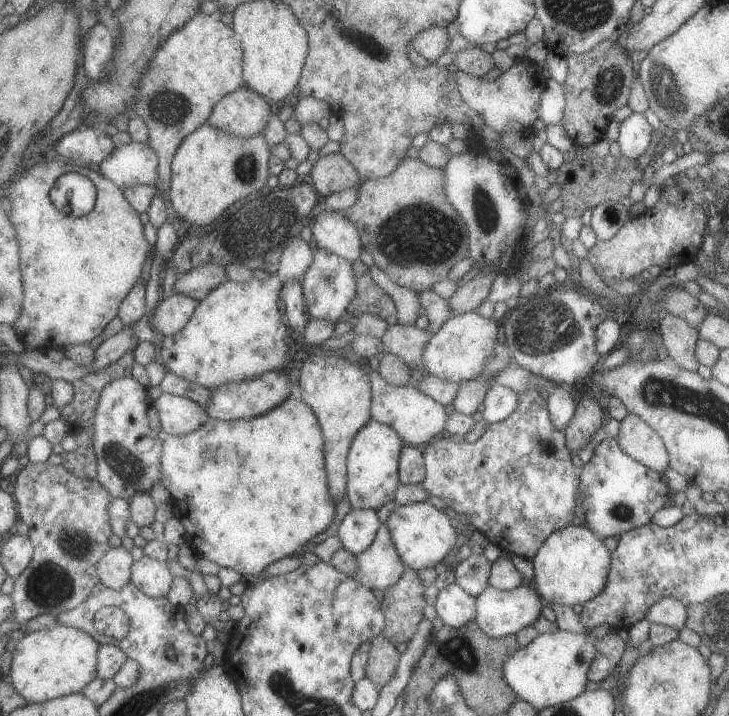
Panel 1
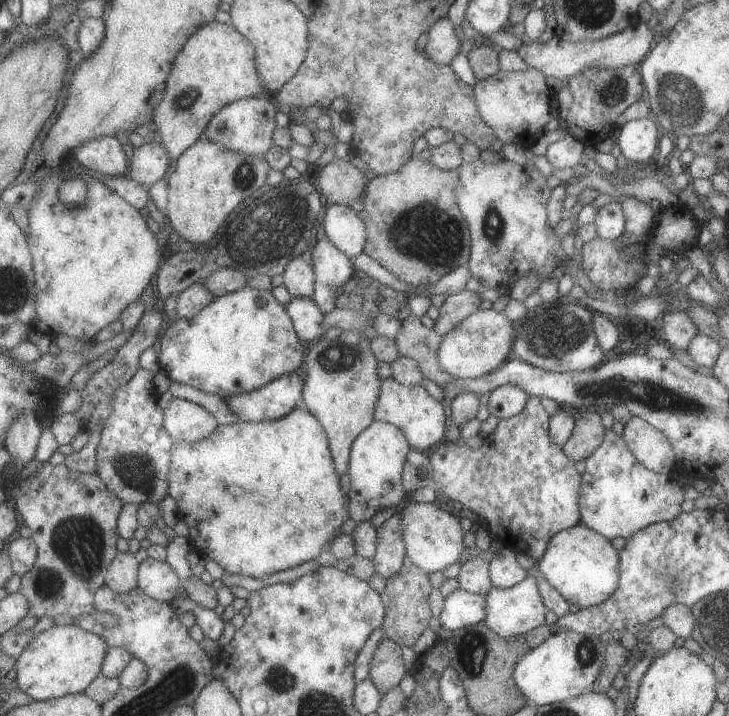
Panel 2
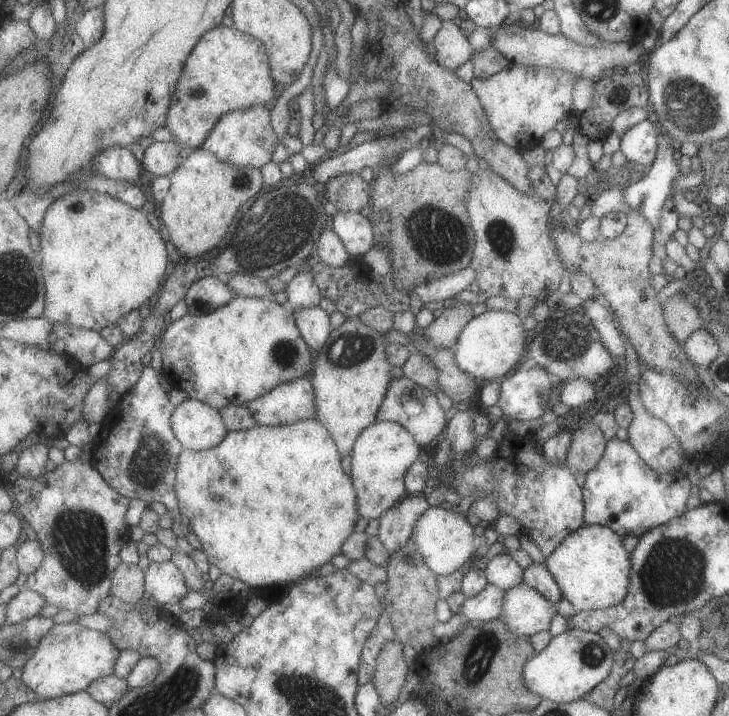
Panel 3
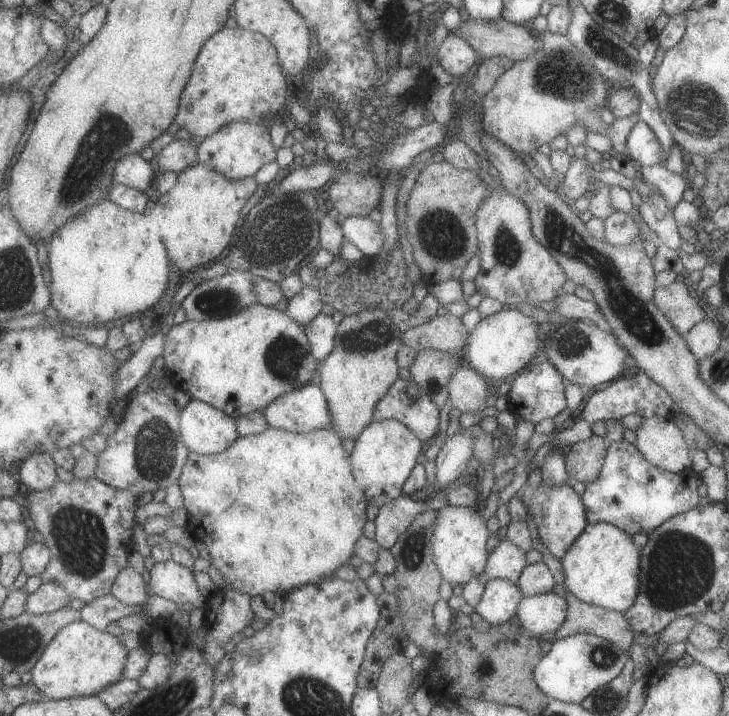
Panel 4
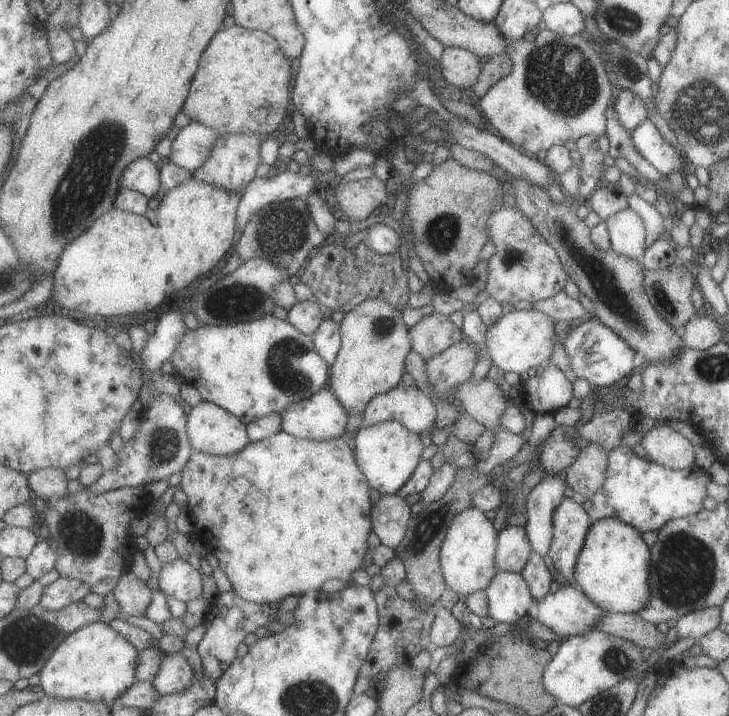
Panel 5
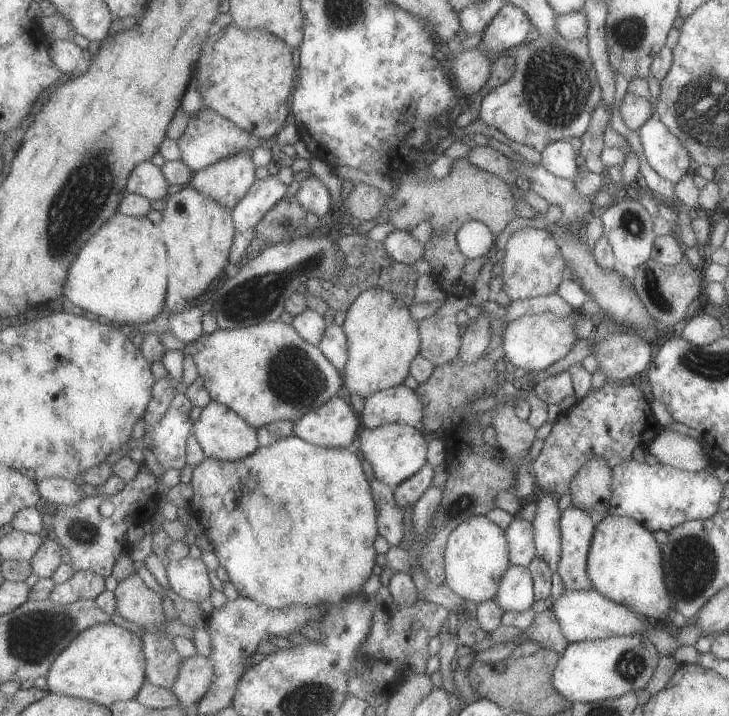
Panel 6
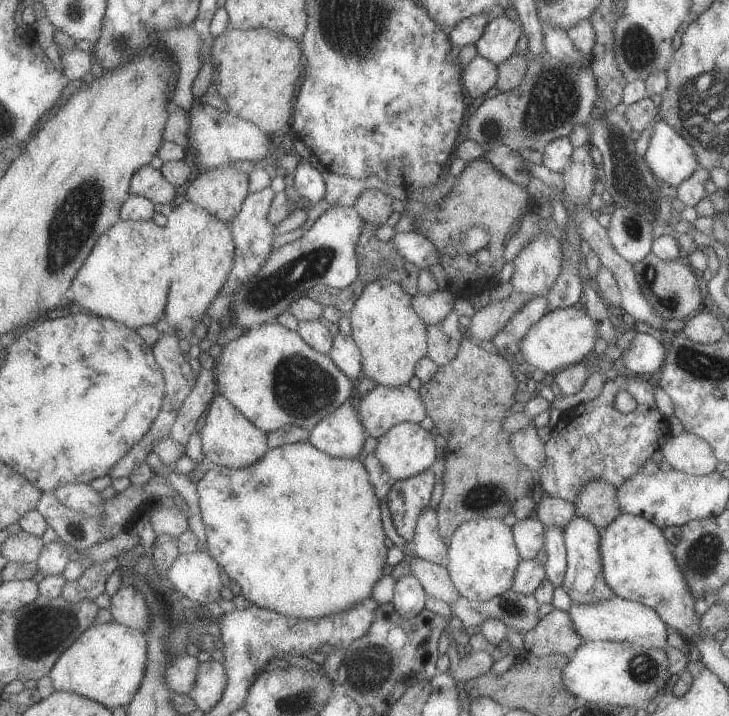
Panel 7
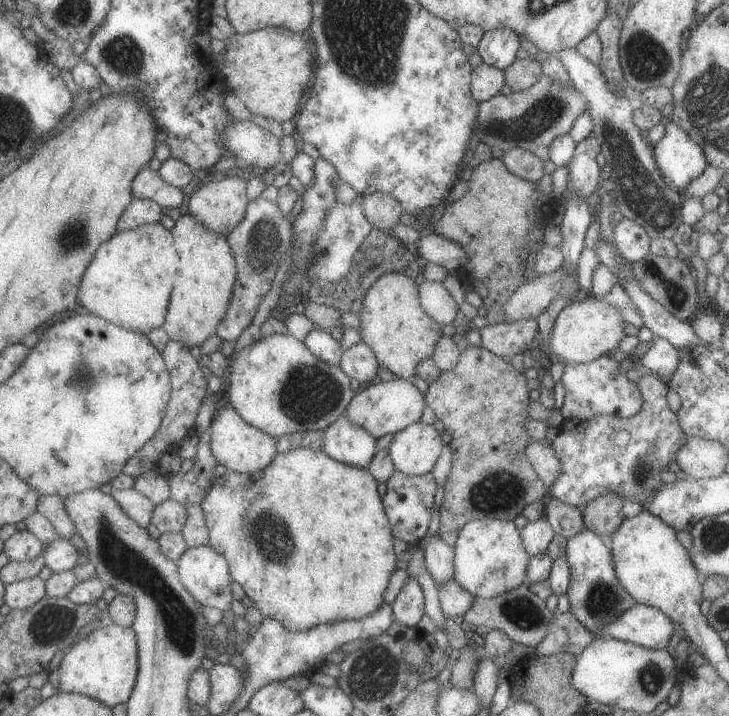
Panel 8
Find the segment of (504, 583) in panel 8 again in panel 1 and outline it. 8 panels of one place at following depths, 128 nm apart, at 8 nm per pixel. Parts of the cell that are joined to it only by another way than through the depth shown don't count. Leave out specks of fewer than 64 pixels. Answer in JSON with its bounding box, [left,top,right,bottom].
[385,502,457,569]

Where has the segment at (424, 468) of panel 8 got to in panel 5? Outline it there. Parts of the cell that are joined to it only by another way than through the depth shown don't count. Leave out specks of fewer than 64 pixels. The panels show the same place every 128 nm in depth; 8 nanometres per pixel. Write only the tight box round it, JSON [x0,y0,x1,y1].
[354,421,426,495]

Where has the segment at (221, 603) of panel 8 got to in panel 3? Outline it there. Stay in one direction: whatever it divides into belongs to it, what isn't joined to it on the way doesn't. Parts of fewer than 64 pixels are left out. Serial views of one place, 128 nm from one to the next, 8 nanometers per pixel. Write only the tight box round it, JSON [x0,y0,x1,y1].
[146,560,190,606]

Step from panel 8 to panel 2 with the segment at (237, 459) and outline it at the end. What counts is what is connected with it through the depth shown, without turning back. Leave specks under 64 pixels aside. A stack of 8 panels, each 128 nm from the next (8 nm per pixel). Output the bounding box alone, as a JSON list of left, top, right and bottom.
[166,398,218,443]

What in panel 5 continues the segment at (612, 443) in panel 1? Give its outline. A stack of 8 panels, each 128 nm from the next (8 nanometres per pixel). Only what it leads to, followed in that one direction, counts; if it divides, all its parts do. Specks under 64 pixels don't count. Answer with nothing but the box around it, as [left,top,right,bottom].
[581,444,711,532]

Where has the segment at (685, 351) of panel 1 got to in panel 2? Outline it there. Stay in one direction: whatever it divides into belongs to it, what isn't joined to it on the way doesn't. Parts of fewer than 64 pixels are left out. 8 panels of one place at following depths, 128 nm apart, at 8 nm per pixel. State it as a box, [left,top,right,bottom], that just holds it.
[661,308,698,351]

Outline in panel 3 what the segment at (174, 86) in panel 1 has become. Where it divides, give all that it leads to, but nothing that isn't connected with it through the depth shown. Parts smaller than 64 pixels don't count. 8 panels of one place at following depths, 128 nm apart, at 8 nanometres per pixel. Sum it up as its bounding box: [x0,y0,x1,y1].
[166,25,281,149]

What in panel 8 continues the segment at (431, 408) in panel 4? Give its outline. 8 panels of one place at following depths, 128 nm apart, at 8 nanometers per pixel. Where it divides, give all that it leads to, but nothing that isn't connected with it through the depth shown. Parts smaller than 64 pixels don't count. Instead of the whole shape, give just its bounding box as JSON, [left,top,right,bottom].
[346,377,428,439]

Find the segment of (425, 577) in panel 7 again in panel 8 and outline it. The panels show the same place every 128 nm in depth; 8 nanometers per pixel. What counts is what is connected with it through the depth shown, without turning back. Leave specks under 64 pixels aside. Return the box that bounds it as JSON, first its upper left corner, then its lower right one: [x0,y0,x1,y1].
[438,579,476,618]

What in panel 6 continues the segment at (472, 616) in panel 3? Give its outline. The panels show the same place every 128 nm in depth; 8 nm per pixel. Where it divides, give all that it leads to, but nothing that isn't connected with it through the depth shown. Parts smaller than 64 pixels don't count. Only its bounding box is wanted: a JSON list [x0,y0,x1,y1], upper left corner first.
[494,565,534,612]

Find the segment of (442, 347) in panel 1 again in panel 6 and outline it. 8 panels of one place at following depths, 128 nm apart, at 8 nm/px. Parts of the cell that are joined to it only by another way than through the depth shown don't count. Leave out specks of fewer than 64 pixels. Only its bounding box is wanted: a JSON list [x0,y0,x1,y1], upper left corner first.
[501,312,581,374]

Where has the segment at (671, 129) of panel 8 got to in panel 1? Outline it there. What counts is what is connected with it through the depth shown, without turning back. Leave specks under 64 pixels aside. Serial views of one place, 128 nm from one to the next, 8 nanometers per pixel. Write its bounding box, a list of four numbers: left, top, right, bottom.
[616,113,654,159]

